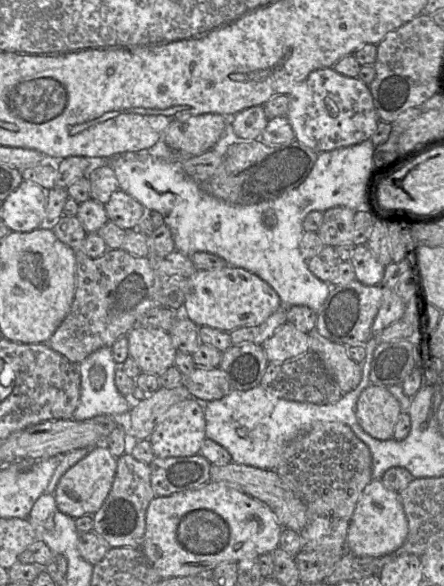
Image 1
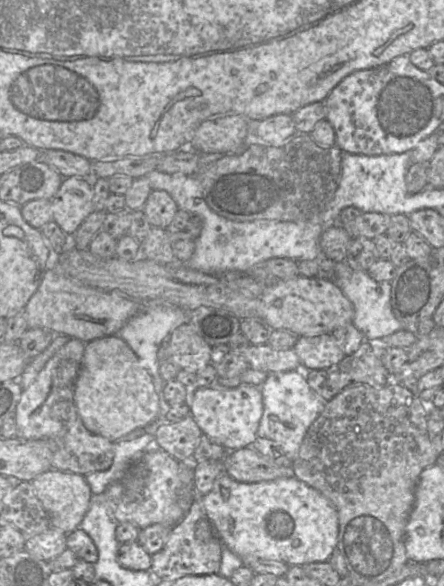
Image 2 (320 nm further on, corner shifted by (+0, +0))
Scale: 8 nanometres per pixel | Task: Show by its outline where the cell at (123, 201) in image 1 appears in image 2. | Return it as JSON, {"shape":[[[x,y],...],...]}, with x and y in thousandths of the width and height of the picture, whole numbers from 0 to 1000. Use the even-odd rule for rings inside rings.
{"shape":[[[347,324],[333,334],[320,360],[345,389],[376,391],[403,360],[399,346],[374,326]]]}

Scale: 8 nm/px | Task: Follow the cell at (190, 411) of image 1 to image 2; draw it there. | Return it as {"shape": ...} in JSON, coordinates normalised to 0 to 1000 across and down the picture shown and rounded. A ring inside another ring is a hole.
{"shape":[[[543,657],[518,664],[444,660],[435,669],[421,666],[419,688],[455,739],[514,771],[556,763],[577,749],[592,706],[592,679],[583,659]]]}

